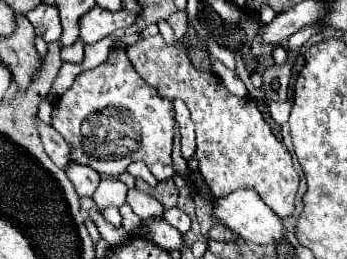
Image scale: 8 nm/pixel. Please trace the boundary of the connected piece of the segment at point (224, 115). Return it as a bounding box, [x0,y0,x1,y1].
[127,33,299,218]

